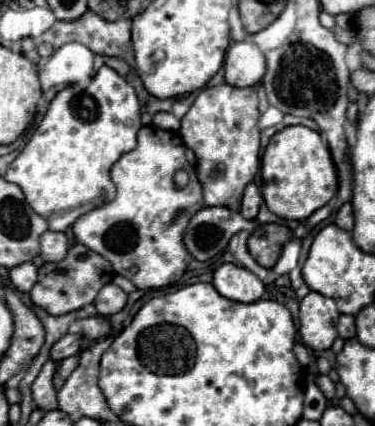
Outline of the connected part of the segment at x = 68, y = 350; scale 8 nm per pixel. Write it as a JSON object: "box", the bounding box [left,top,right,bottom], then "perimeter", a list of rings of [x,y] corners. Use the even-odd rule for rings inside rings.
{"box":[49,333,81,363],"perimeter":[[[67,333],[65,337],[61,337],[61,339],[51,347],[49,359],[53,359],[53,361],[59,363],[59,361],[63,361],[63,359],[79,353],[79,349],[81,349],[81,335],[71,335],[71,333]]]}

